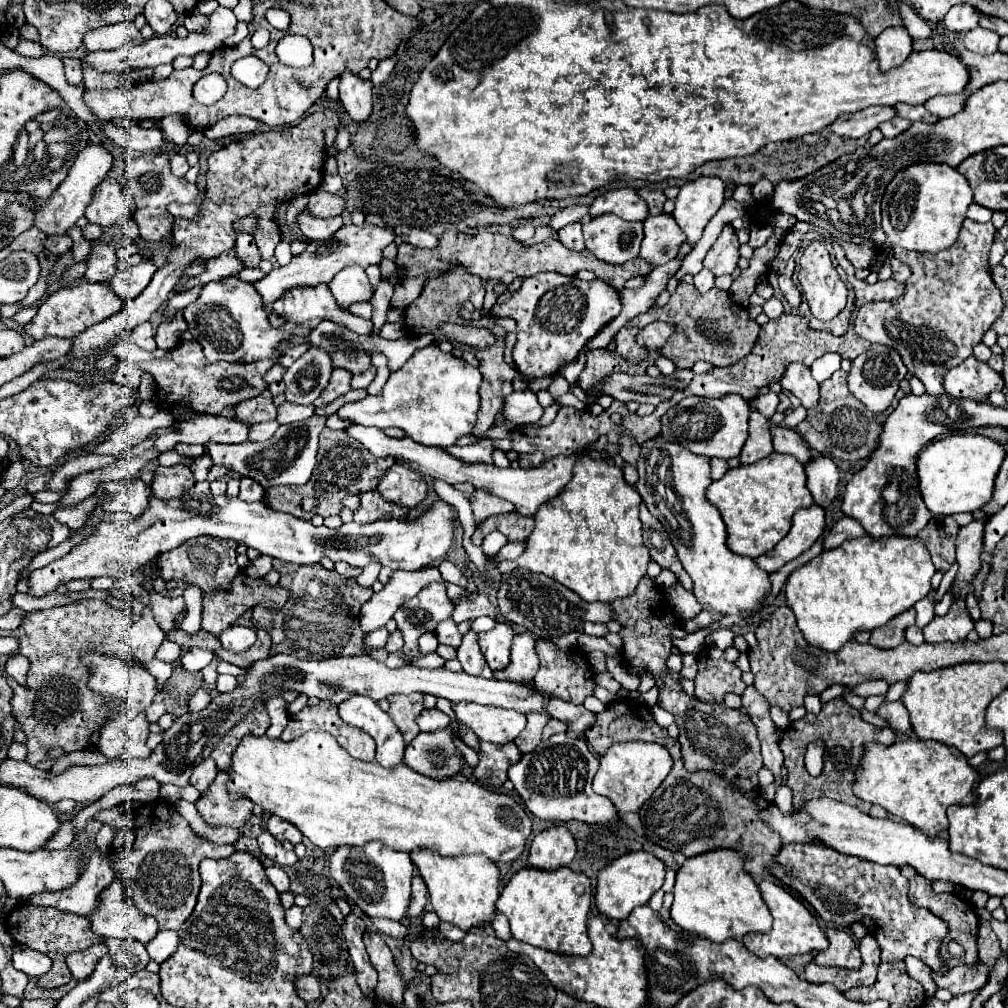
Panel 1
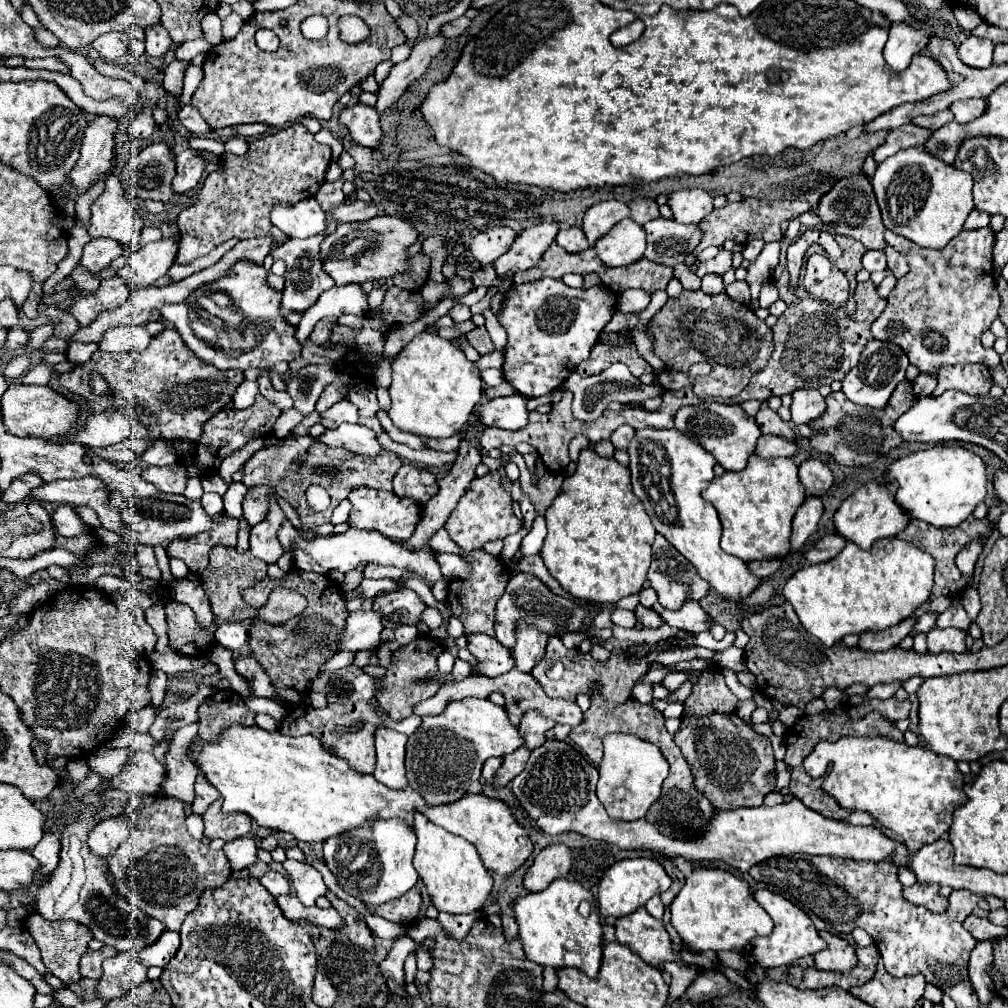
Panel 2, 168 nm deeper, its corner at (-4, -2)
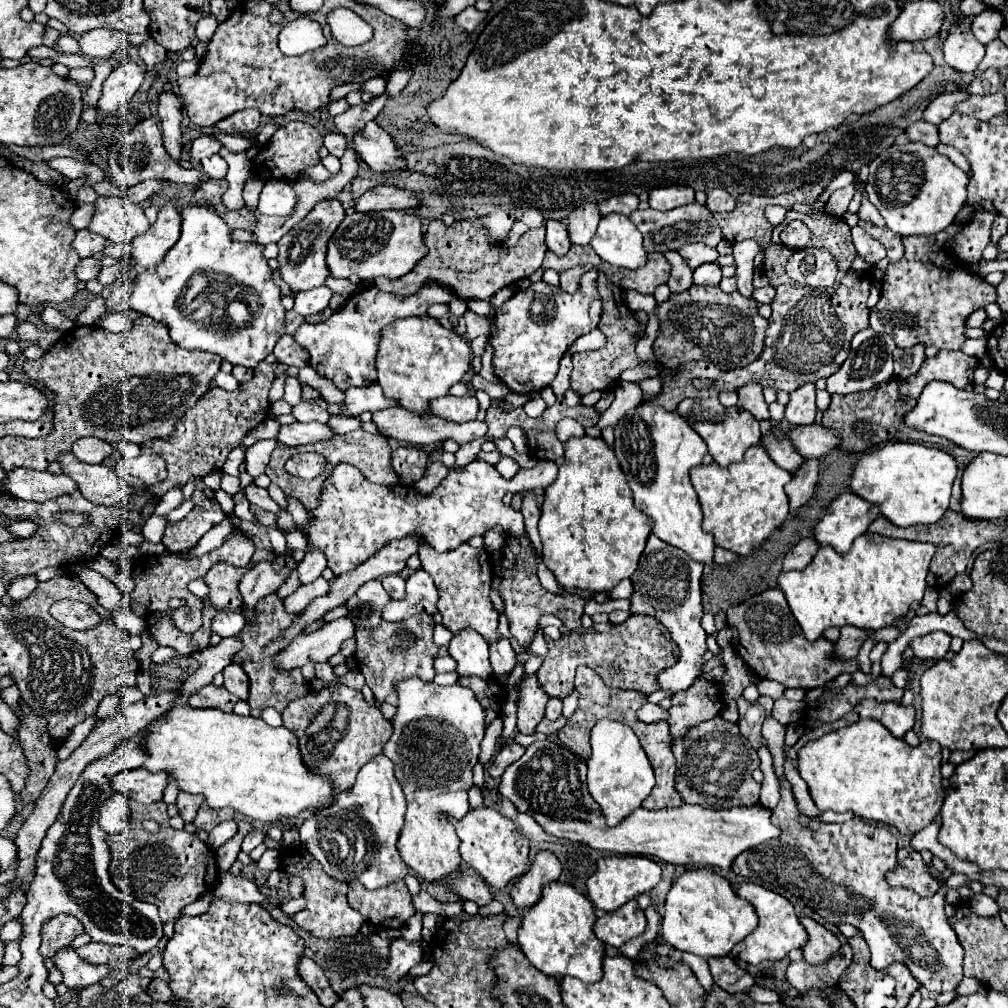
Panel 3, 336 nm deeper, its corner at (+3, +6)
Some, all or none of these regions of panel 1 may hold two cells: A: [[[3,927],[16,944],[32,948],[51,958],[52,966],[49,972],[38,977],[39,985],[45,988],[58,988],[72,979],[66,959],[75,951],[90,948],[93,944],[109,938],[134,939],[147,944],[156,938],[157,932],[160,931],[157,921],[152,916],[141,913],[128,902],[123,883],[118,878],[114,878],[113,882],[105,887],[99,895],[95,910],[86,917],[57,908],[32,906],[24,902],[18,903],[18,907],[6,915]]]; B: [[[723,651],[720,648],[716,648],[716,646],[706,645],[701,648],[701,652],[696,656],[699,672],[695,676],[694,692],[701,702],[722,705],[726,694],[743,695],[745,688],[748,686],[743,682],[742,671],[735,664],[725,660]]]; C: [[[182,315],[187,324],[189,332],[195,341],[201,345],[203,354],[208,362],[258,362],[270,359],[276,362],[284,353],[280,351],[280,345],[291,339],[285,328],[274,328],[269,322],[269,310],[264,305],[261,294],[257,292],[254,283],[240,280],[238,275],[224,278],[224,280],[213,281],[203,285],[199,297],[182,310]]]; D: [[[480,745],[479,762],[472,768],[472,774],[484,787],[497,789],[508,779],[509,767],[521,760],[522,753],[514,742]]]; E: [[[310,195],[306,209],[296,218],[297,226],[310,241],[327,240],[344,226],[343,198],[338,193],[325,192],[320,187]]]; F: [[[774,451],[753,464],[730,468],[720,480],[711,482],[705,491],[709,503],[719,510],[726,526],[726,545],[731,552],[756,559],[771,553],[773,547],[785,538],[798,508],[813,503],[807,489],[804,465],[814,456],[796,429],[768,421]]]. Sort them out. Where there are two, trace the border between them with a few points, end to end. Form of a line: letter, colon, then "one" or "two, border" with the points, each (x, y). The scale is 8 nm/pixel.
A: two, border (86, 917), (90, 928), (103, 939)
B: one
C: one
D: one
E: two, border (305, 210), (316, 217), (341, 216)
F: two, border (774, 451), (788, 453), (804, 464)

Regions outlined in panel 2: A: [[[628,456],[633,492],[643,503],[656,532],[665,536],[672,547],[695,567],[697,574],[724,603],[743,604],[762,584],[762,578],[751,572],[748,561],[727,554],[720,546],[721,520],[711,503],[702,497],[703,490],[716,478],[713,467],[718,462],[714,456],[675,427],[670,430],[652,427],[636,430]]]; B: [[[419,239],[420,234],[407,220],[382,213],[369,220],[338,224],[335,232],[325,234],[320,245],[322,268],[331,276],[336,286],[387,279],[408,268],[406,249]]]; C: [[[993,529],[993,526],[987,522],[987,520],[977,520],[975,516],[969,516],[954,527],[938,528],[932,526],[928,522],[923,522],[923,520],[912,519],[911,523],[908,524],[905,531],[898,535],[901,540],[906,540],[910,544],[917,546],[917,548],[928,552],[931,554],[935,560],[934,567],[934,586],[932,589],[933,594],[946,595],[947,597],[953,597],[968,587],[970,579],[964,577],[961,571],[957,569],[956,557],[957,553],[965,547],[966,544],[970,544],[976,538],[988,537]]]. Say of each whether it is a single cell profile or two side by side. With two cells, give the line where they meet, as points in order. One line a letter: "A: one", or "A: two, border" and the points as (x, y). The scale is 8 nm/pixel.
A: one
B: one
C: one

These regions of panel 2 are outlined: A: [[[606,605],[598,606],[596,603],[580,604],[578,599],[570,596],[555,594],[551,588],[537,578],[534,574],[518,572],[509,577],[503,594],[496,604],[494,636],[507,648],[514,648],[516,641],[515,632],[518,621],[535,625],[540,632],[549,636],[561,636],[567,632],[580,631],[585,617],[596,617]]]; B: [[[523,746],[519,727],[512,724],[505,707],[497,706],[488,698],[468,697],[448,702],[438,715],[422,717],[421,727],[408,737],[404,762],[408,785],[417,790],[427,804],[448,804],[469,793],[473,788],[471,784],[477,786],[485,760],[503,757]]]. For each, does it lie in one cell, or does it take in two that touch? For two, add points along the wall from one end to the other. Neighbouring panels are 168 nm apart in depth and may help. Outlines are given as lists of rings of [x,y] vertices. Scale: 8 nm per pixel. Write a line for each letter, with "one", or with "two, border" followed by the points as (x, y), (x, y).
A: one
B: one

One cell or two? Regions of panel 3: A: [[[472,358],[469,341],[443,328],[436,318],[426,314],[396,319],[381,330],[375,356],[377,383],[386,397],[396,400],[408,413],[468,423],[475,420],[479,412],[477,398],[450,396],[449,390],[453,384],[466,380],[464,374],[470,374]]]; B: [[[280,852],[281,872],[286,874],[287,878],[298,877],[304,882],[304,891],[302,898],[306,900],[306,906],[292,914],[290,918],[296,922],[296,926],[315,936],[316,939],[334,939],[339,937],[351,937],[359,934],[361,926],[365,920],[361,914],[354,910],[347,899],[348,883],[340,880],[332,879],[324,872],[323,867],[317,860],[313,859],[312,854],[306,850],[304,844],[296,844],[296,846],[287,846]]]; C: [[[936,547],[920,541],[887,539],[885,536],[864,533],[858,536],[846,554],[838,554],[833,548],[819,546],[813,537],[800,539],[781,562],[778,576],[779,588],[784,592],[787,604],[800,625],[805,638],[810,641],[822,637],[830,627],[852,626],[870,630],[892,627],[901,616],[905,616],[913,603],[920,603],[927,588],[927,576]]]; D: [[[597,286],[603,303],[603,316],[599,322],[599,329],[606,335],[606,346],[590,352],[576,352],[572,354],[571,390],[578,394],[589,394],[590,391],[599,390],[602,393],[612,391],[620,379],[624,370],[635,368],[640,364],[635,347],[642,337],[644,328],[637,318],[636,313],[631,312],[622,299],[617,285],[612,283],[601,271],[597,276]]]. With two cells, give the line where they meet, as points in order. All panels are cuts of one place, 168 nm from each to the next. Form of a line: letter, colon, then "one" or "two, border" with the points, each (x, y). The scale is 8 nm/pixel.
A: two, border (448, 395), (433, 398), (428, 404), (427, 414)
B: one
C: two, border (819, 546), (811, 560), (802, 569), (781, 573)
D: one

